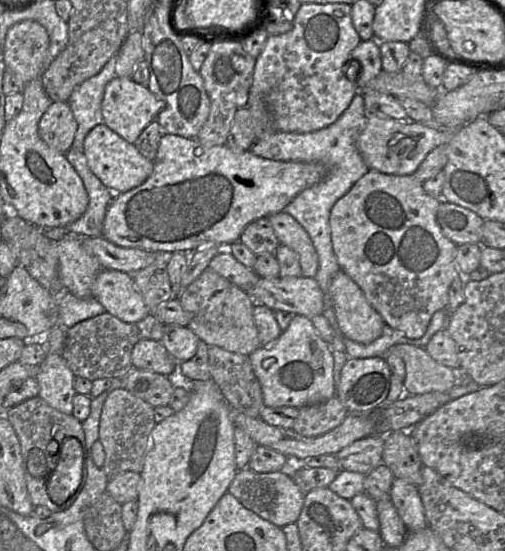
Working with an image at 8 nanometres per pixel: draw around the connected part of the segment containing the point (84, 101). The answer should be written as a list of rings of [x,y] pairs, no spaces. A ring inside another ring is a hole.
[[[117,53],[93,77],[87,79],[71,93],[68,104],[77,122],[72,150],[83,152],[84,140],[97,125],[104,124],[101,111],[104,89],[116,76]]]

